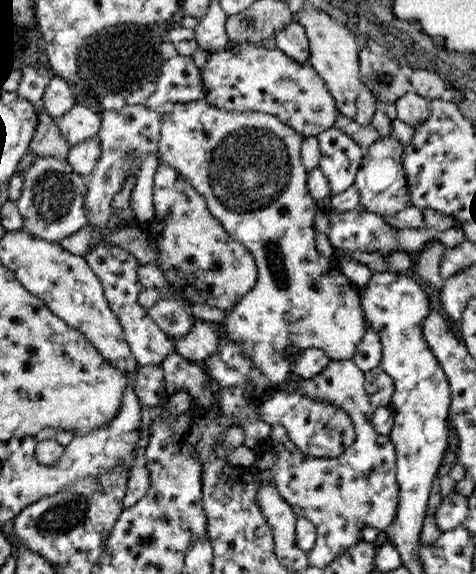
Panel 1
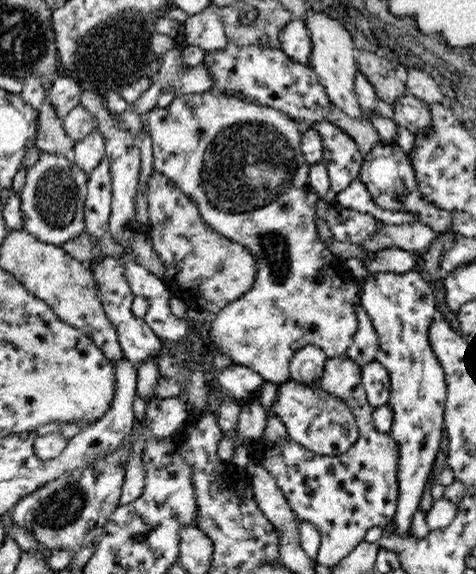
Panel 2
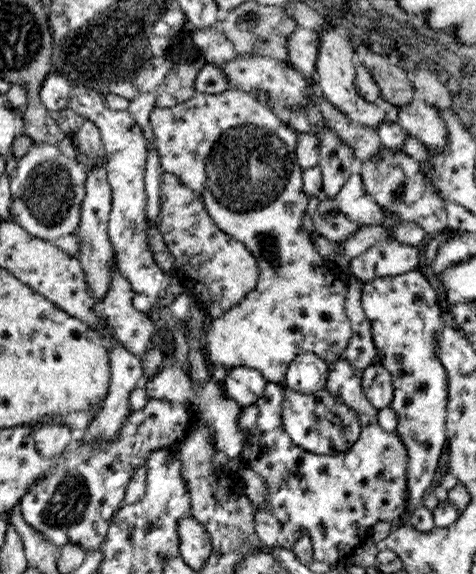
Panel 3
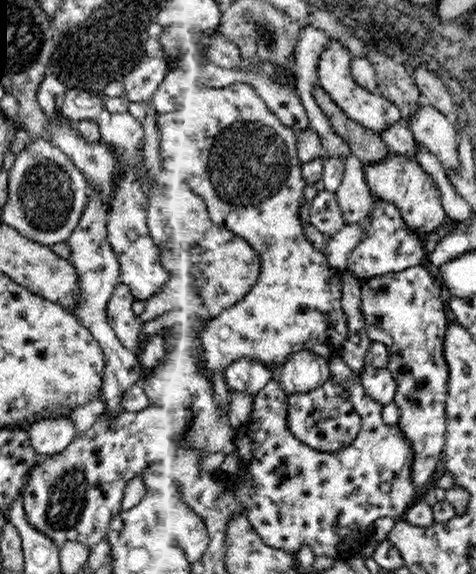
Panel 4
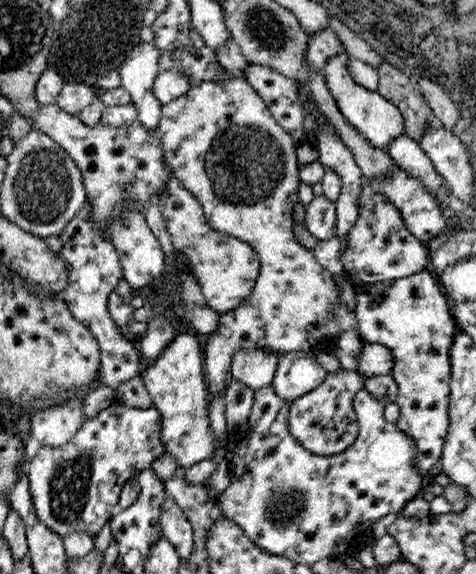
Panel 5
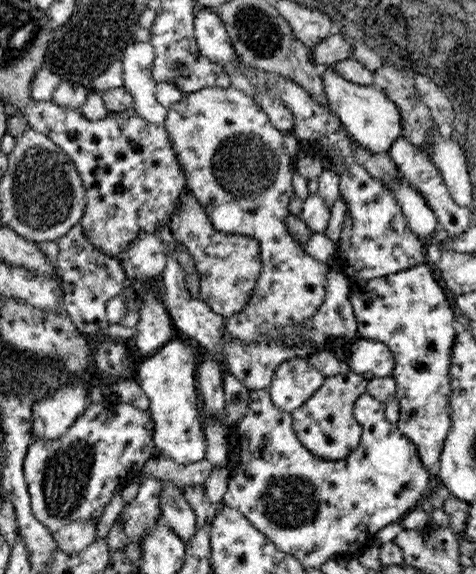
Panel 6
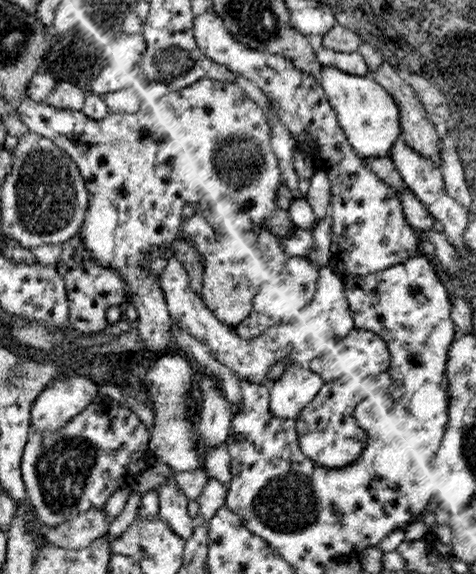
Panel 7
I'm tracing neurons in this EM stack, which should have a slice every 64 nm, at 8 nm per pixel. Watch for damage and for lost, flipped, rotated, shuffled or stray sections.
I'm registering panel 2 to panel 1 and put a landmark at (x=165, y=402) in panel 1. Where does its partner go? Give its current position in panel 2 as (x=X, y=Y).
(x=162, y=403)

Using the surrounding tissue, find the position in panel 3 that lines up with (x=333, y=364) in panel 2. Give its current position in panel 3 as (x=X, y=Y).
(x=334, y=368)

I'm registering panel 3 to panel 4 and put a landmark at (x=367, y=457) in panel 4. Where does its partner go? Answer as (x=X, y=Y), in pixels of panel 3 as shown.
(x=367, y=461)

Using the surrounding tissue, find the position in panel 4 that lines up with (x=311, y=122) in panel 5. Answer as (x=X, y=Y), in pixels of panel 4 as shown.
(x=308, y=119)

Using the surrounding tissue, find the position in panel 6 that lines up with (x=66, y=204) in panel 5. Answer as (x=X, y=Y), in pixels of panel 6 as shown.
(x=68, y=209)

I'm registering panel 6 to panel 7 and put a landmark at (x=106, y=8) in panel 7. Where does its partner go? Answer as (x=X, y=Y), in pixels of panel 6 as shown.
(x=111, y=12)

